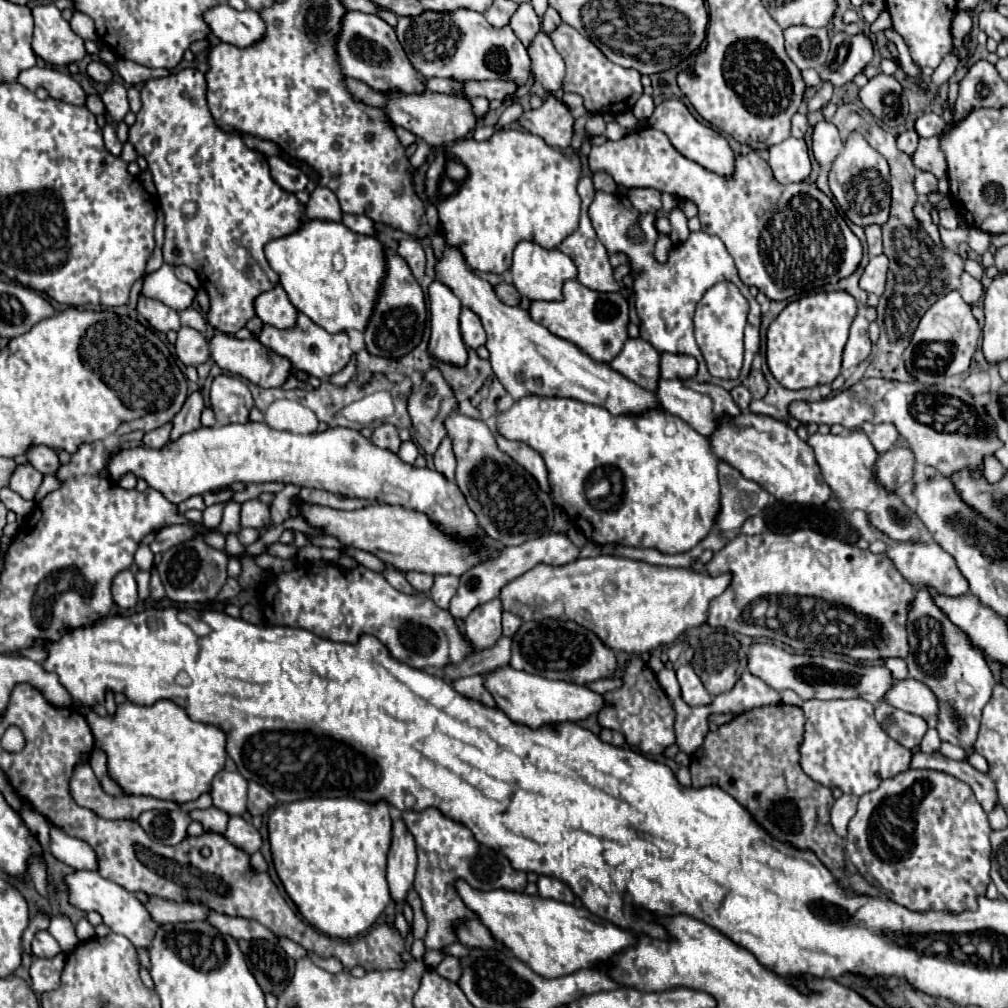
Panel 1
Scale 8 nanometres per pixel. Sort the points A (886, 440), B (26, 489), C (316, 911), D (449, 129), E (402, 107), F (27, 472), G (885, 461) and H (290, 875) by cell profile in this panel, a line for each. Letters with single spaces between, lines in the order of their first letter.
A
B F
C H
D E
G

